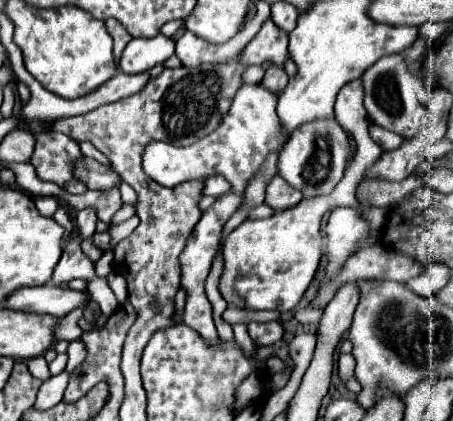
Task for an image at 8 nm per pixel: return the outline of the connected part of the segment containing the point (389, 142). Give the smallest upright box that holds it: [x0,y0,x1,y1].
[369,125,403,151]

